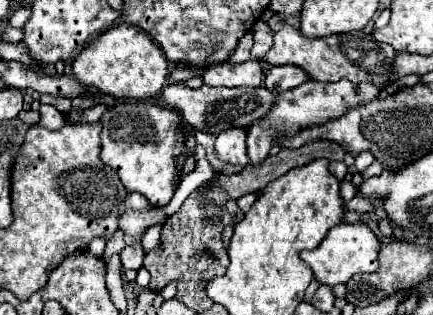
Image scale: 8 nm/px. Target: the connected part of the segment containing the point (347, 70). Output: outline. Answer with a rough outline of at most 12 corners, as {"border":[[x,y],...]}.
{"border":[[286,24],[264,58],[312,80],[382,84],[392,46],[366,30],[308,40]]}

